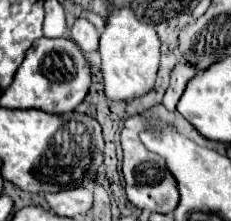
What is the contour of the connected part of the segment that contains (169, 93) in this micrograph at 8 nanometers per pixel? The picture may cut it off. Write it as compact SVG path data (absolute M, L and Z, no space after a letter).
M180 62L172 70L172 82L170 82L170 86L166 90L166 96L164 96L164 102L162 102L168 110L176 110L176 104L178 104L184 88L186 88L186 84L192 76L196 76L196 68L188 66L188 62Z

